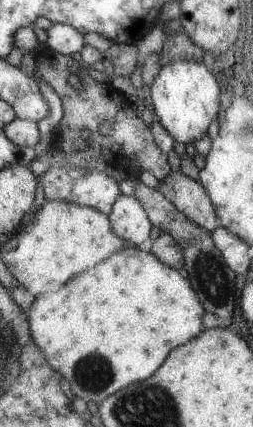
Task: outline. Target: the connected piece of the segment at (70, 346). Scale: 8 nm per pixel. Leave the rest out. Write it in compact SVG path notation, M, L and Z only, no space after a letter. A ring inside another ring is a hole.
M126 245L82 275L69 279L56 291L35 296L26 313L33 342L46 353L50 367L62 371L72 395L98 405L120 387L148 378L165 361L170 350L201 332L205 308L189 280L180 276L178 270L163 264L150 252ZM74 369L80 383L78 387L82 389L74 389Z

